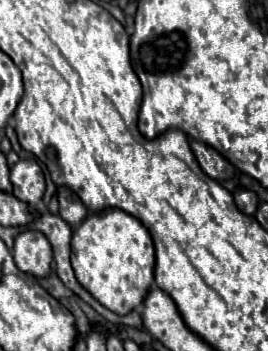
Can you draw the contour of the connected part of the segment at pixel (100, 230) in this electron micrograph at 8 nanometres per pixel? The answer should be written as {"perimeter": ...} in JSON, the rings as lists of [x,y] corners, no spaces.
{"perimeter":[[[106,210],[102,214],[88,214],[88,218],[74,228],[72,236],[72,268],[78,282],[108,310],[124,316],[144,302],[154,282],[156,250],[150,232],[140,220],[122,212]]]}

